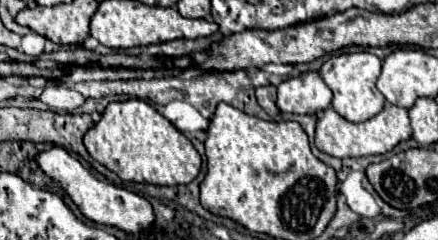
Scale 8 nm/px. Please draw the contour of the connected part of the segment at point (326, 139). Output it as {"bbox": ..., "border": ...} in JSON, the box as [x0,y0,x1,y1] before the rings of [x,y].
{"bbox":[316,103,412,157],"border":[[[386,103],[376,117],[364,123],[350,123],[332,107],[328,107],[320,113],[316,123],[316,147],[332,157],[366,157],[366,155],[390,153],[400,141],[410,139],[410,135],[412,129],[410,129],[408,111],[402,107],[394,107],[392,103]]]}

